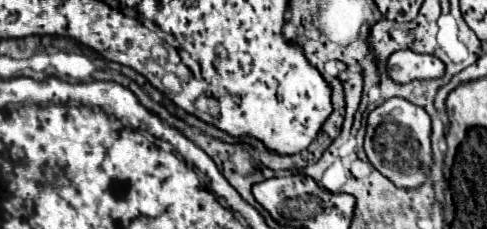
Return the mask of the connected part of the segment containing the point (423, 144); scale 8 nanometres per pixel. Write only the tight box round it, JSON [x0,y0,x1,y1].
[364,98,432,188]

